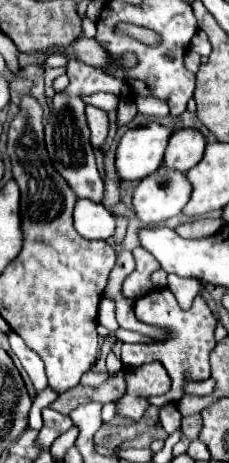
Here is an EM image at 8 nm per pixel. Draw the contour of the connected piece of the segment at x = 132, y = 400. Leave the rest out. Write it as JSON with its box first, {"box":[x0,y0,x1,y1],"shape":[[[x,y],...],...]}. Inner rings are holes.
{"box":[117,362,171,420],"shape":[[[159,362],[143,364],[139,368],[127,368],[127,392],[117,402],[117,414],[139,420],[149,408],[147,398],[165,394],[171,388],[171,378]]]}

